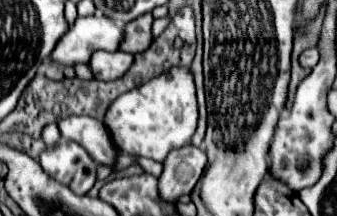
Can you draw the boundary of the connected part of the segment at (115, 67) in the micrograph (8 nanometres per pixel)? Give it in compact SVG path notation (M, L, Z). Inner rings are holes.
M95 50L93 58L89 60L89 68L97 80L115 80L121 78L133 62L133 54L117 50L117 52L105 52Z

